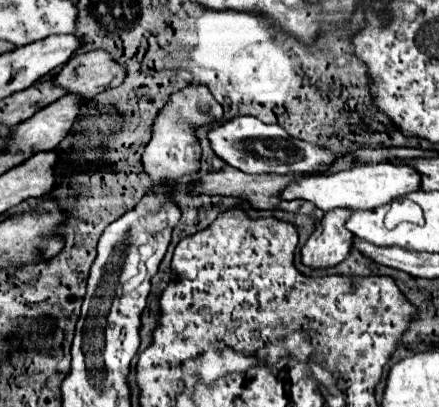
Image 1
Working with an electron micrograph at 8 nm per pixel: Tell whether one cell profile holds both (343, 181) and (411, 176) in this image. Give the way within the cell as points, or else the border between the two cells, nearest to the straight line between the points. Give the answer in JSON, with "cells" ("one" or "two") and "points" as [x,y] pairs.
{"cells":"one","points":[[377,191]]}

